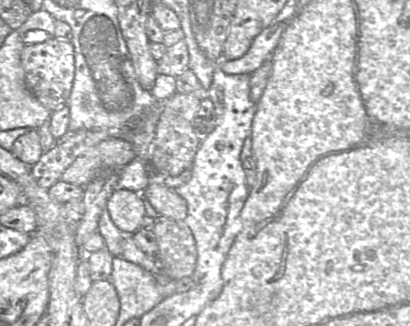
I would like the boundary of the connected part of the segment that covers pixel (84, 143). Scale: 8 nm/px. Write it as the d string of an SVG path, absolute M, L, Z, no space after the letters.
M79 129L67 132L40 159L31 166L31 173L37 184L49 189L61 178L62 173L77 157L84 155L90 148L110 138L106 131Z

